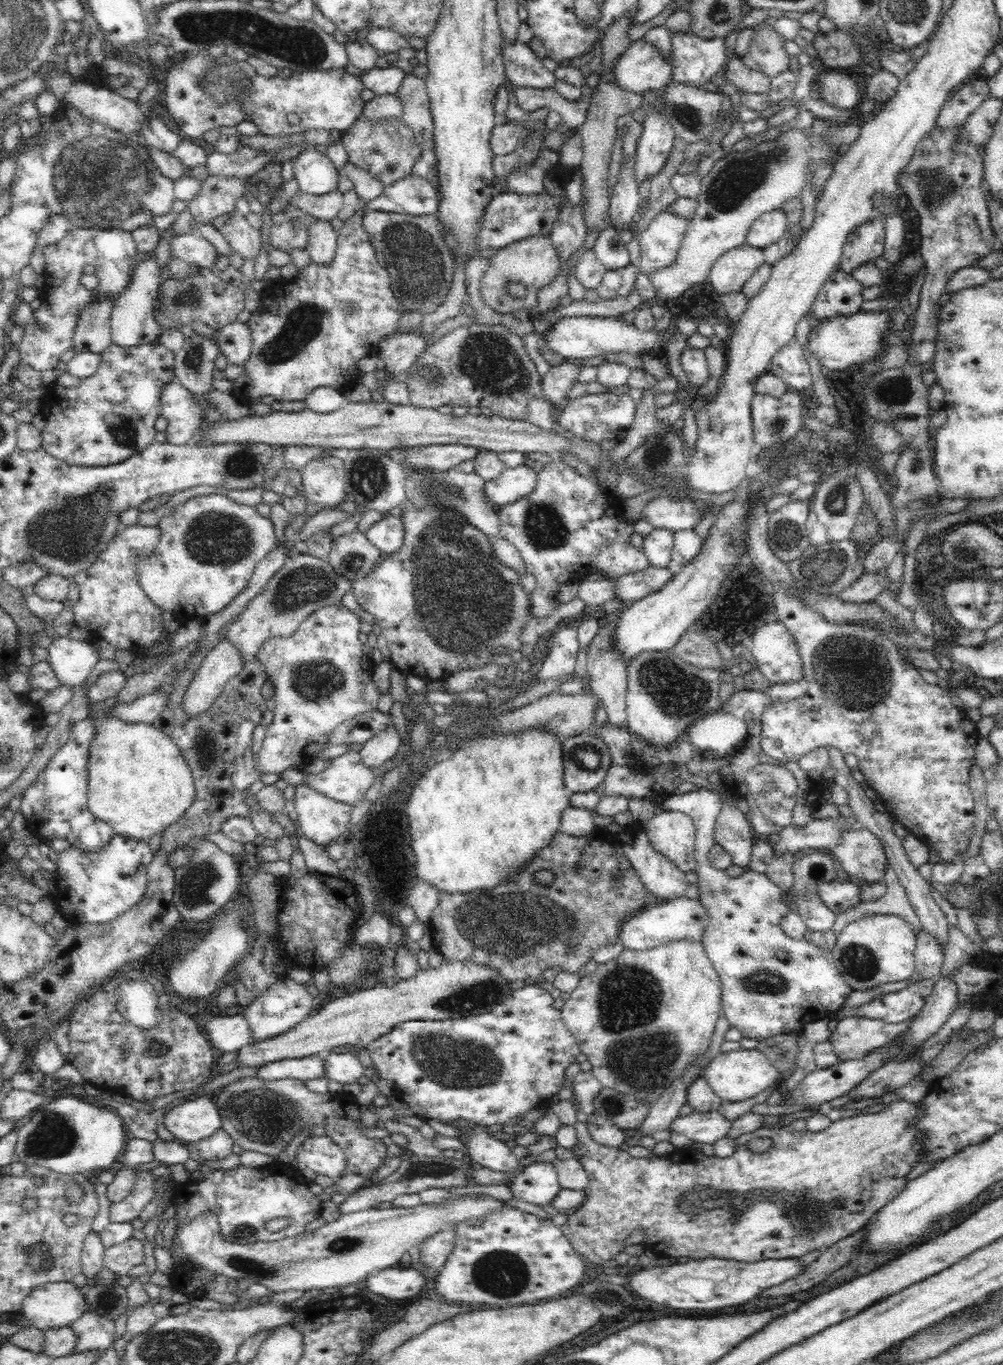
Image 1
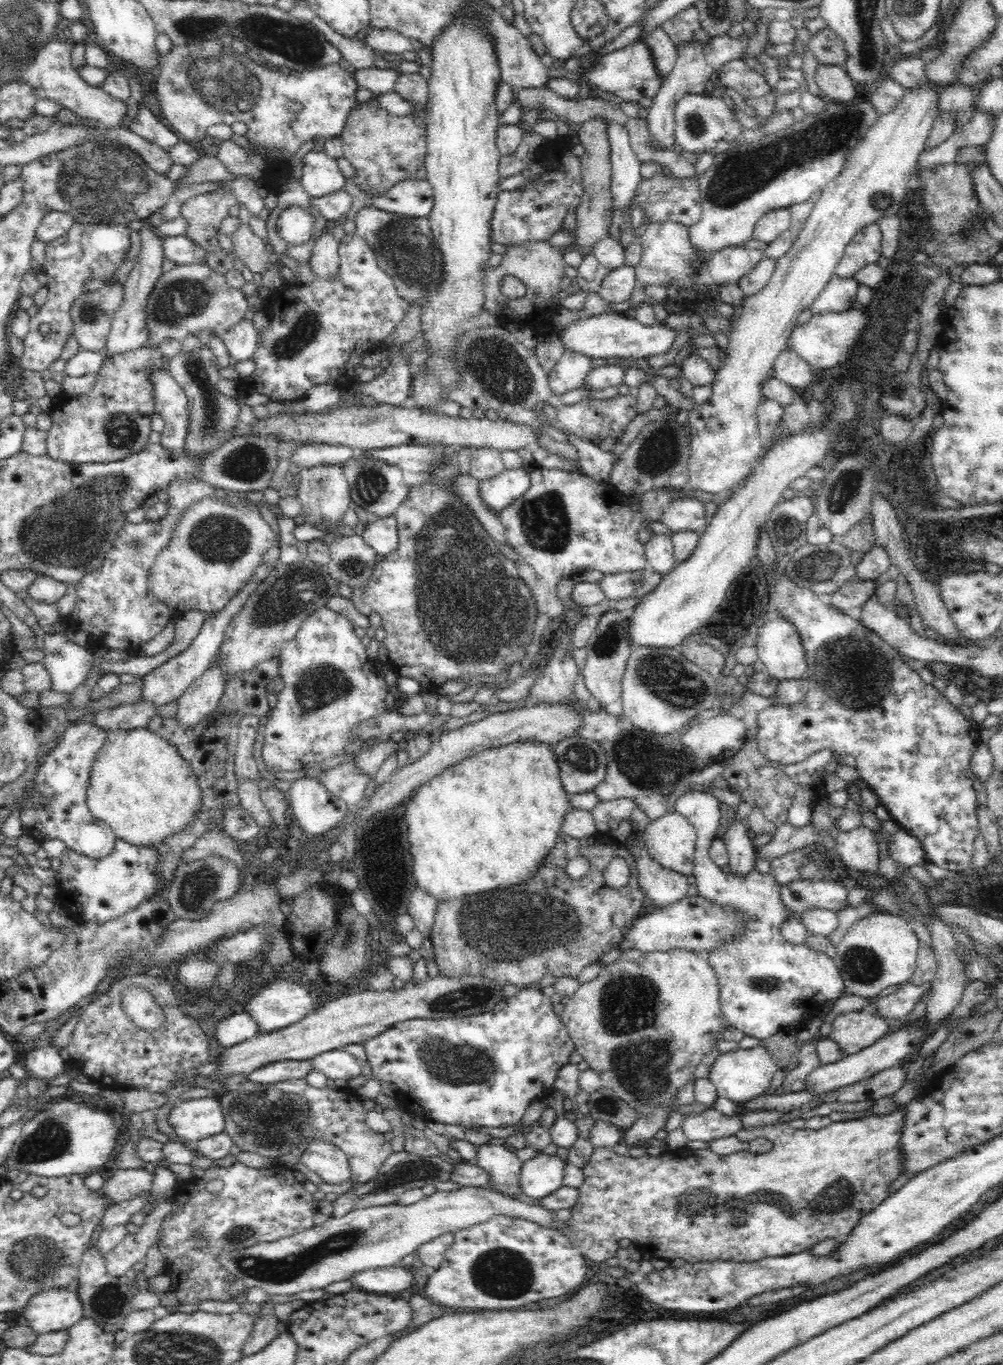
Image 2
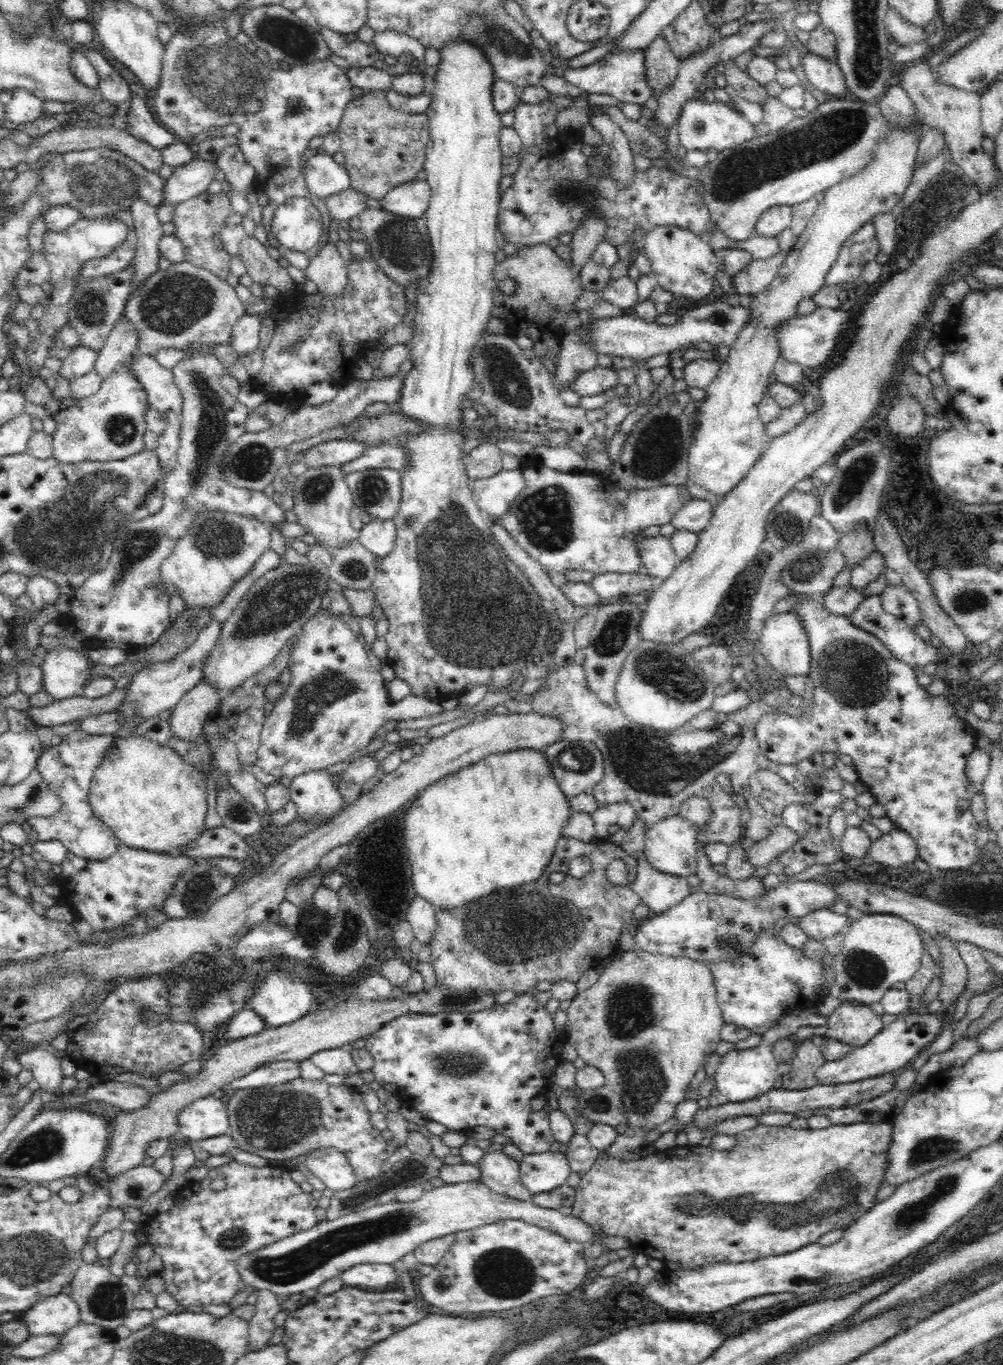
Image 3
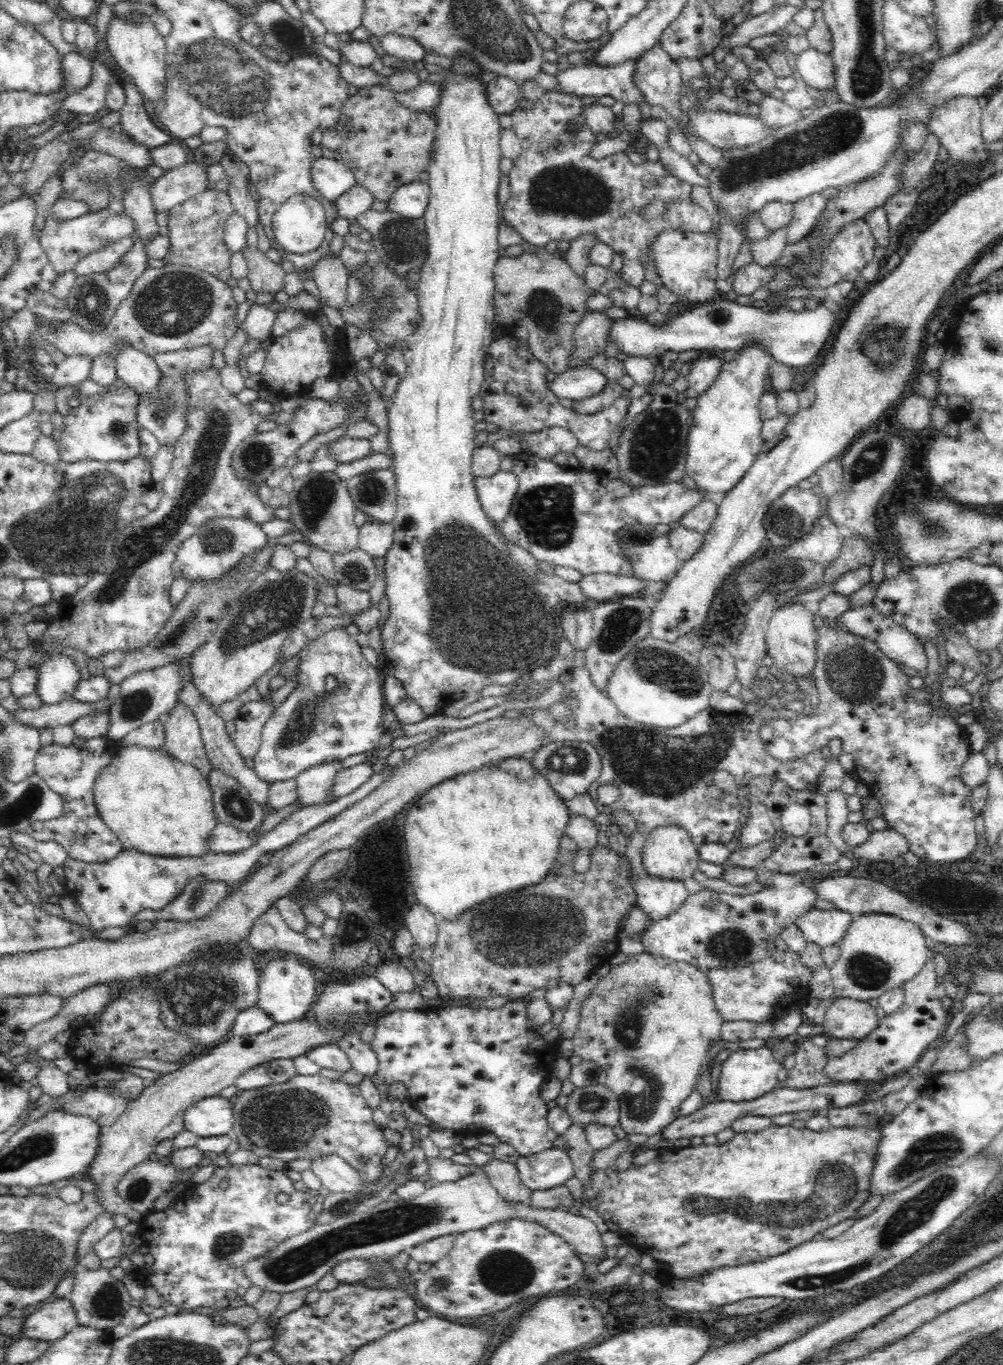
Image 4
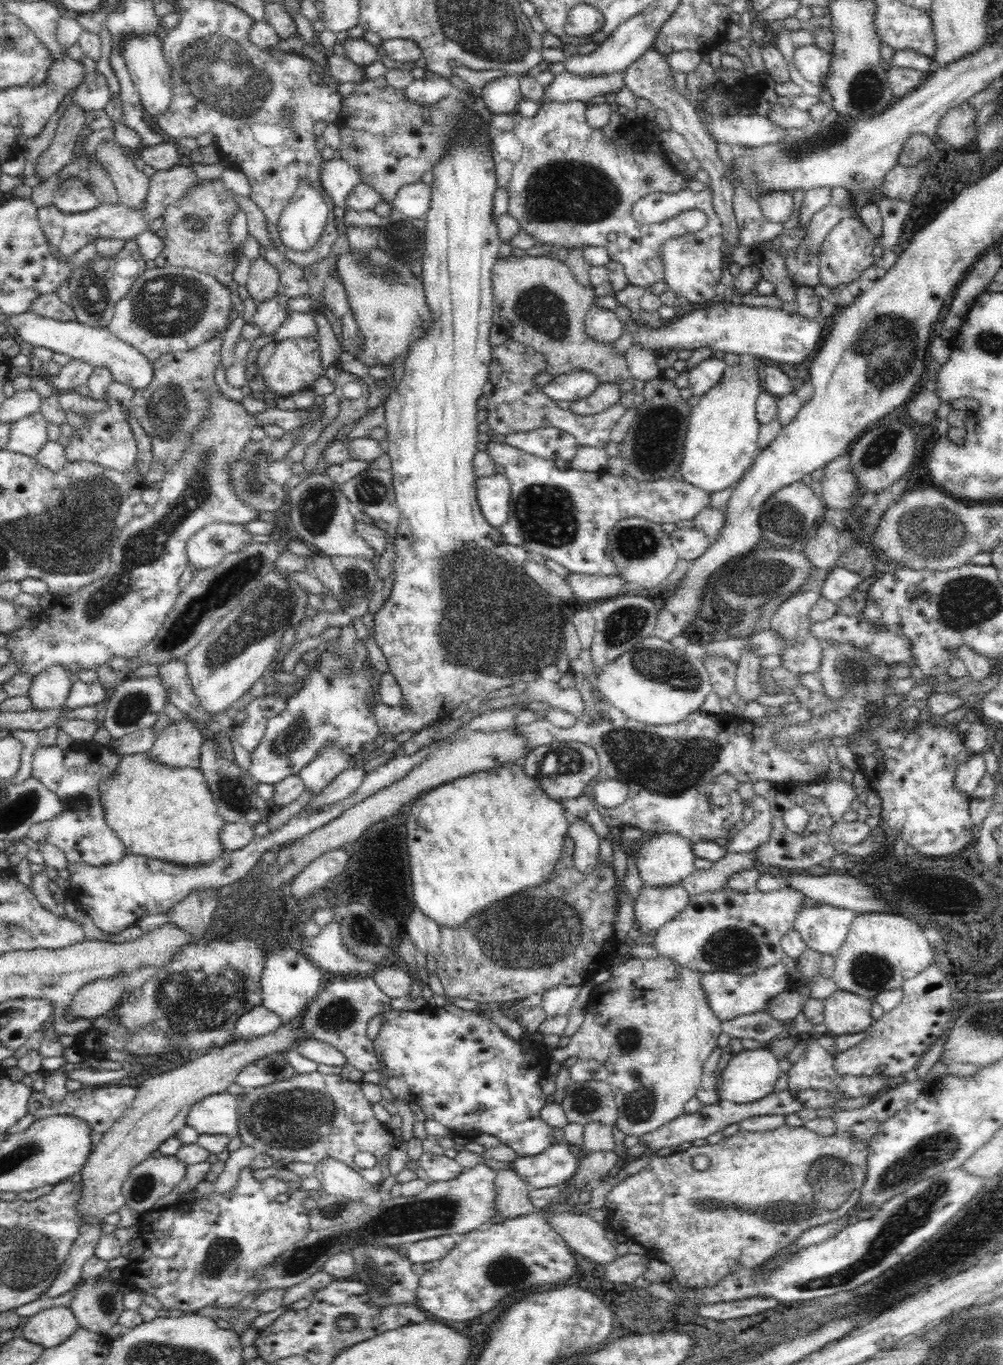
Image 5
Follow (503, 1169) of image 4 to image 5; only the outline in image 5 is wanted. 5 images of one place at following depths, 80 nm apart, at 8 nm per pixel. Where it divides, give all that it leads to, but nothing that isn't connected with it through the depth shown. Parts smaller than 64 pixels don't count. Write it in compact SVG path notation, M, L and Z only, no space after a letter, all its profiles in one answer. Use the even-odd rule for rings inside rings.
M499 1170L495 1176L494 1216L484 1226L504 1222L536 1210L530 1203L526 1183L513 1170Z

